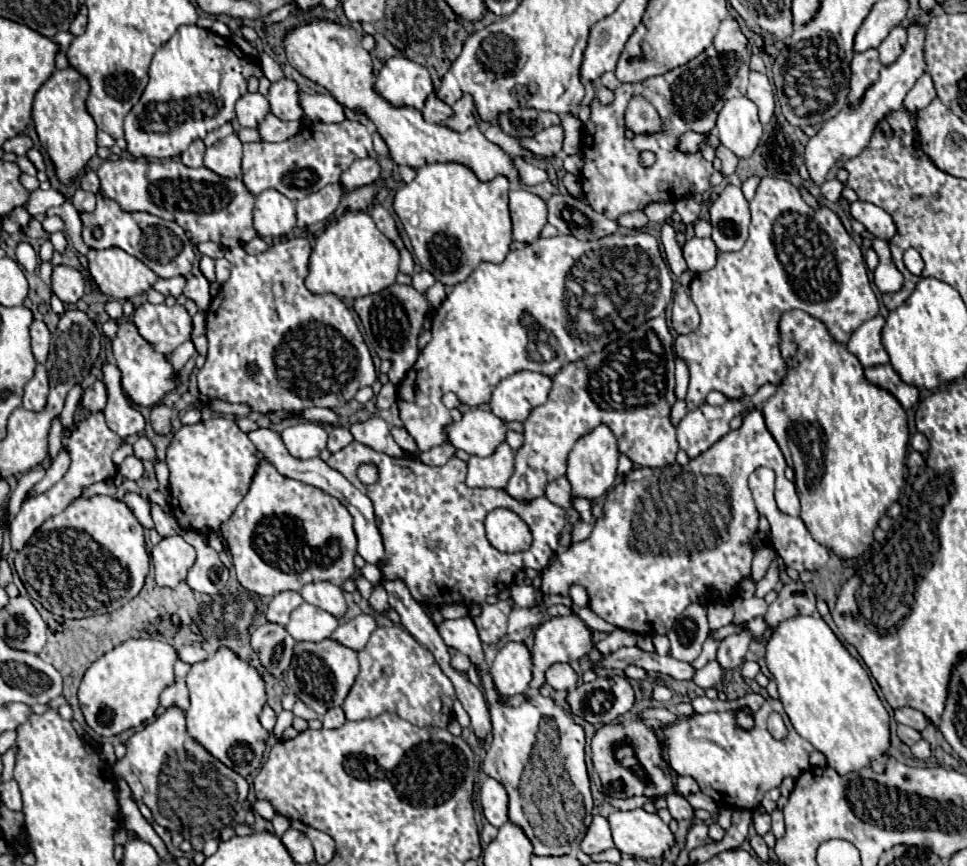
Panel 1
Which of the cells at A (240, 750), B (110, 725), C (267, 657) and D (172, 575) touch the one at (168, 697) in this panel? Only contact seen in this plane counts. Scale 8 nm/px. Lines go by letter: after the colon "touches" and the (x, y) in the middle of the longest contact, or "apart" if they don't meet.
A: touches (188, 696)
B: touches (164, 689)
C: apart
D: apart

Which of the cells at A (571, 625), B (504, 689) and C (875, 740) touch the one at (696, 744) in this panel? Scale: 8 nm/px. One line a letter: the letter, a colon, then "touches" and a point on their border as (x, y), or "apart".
A: apart
B: apart
C: touches (794, 727)

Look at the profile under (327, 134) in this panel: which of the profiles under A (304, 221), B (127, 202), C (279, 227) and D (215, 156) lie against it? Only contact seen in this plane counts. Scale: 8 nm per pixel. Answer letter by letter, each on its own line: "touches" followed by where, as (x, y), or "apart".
A: touches (316, 191)
B: touches (247, 187)
C: touches (278, 191)
D: touches (241, 159)

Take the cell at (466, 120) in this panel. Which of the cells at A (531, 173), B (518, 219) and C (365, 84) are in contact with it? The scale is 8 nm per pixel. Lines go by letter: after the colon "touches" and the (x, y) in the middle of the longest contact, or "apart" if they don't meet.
A: apart
B: apart
C: touches (460, 131)

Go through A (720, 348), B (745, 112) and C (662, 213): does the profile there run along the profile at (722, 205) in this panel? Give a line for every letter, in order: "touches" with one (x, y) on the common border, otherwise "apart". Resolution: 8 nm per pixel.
A: touches (747, 233)
B: apart
C: apart

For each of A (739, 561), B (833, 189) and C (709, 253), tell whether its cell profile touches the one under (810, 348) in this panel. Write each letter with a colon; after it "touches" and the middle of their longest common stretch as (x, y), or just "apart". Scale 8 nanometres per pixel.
A: touches (773, 437)
B: apart
C: apart

